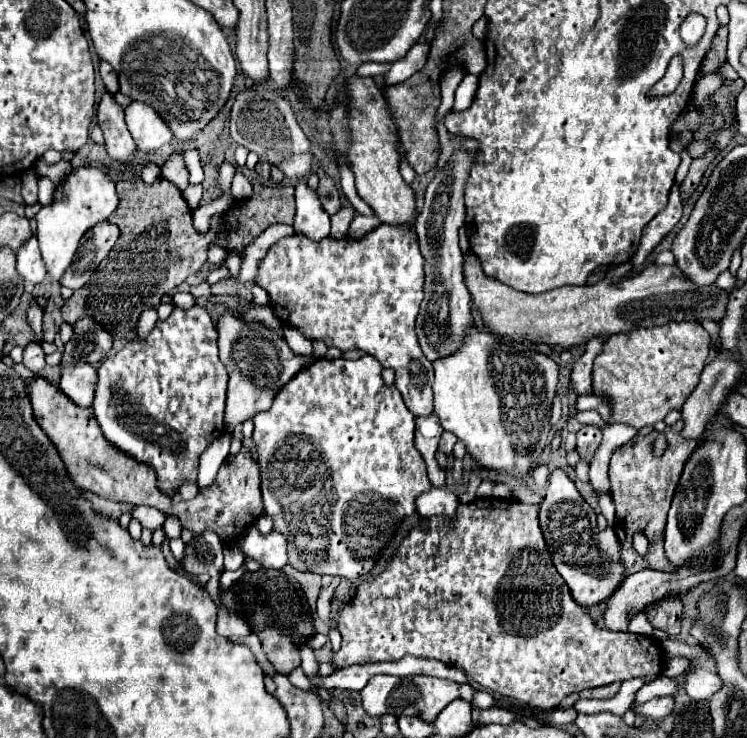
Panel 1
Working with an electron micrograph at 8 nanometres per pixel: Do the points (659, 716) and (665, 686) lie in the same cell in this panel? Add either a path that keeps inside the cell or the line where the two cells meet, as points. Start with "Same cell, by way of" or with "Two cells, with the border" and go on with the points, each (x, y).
Two cells, with the border (634, 703), (645, 703), (649, 700), (653, 700), (653, 698), (660, 698), (665, 696), (674, 697)

